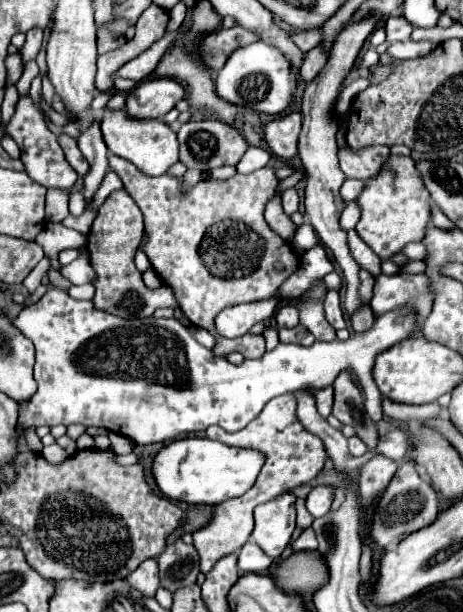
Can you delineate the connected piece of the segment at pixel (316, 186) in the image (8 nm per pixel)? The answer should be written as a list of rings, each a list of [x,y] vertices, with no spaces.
[[[359,21],[359,25],[349,25],[349,29],[345,29],[345,33],[341,33],[341,37],[337,37],[337,41],[335,41],[333,47],[331,47],[327,65],[321,69],[321,73],[319,73],[319,75],[305,87],[305,91],[303,91],[303,129],[301,129],[301,135],[299,135],[299,159],[301,159],[303,169],[305,169],[305,173],[307,173],[307,181],[305,181],[305,183],[307,183],[307,185],[305,185],[307,217],[311,219],[311,225],[315,227],[315,231],[317,231],[321,243],[331,249],[335,261],[337,261],[337,263],[341,265],[341,269],[343,269],[343,275],[345,275],[345,281],[347,281],[345,309],[347,309],[349,315],[357,313],[363,305],[369,305],[369,303],[363,303],[363,301],[361,301],[361,295],[359,295],[359,283],[361,283],[361,281],[359,281],[359,265],[355,263],[355,259],[353,259],[351,253],[349,253],[349,247],[347,247],[347,231],[343,231],[341,225],[339,225],[341,211],[345,209],[345,201],[341,199],[339,189],[341,189],[341,185],[343,185],[343,181],[345,181],[345,175],[343,175],[343,171],[339,169],[339,161],[337,161],[337,141],[335,141],[335,135],[337,135],[339,125],[333,125],[333,123],[329,121],[329,103],[333,103],[333,101],[337,99],[337,93],[339,93],[341,87],[343,87],[343,79],[345,79],[347,73],[351,71],[351,67],[353,67],[353,63],[355,63],[355,59],[357,59],[357,55],[359,55],[363,43],[365,43],[365,39],[373,33],[375,25],[377,25],[377,21]]]

